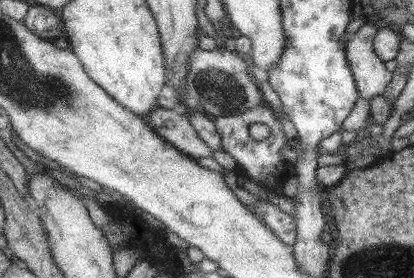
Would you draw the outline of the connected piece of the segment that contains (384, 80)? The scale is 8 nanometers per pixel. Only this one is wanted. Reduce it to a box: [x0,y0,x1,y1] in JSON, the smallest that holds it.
[345,24,392,101]

